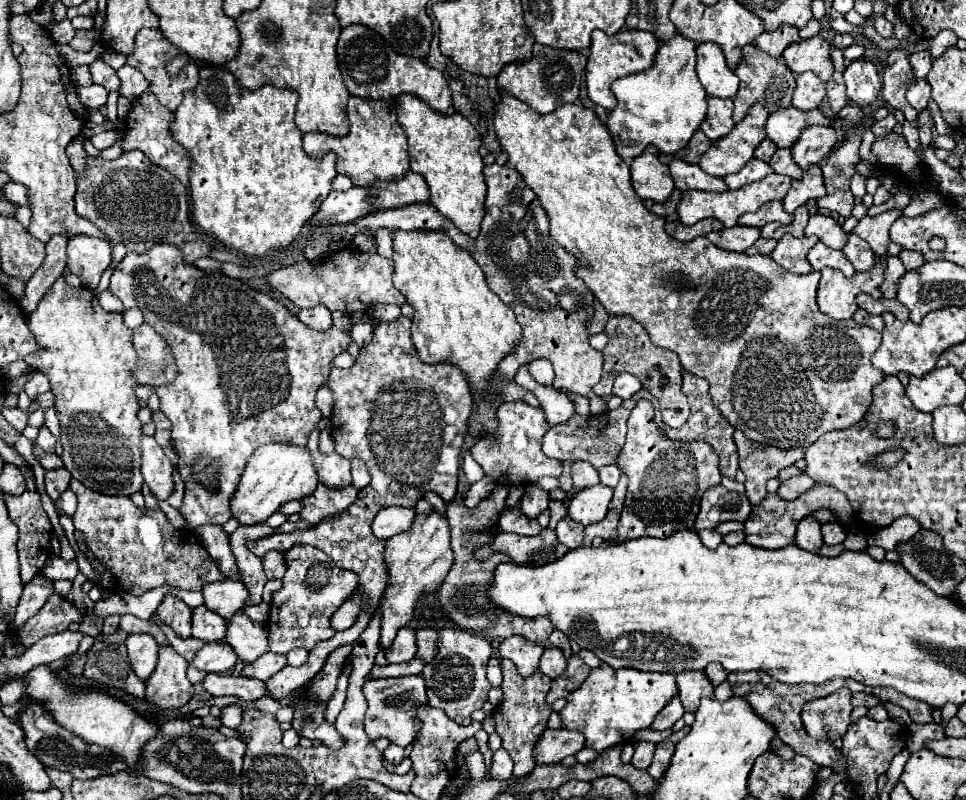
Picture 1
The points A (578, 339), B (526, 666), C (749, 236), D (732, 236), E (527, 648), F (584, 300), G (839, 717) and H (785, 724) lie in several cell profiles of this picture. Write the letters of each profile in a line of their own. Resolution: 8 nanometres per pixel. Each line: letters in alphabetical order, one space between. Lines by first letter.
A F
B E
C D
G
H

